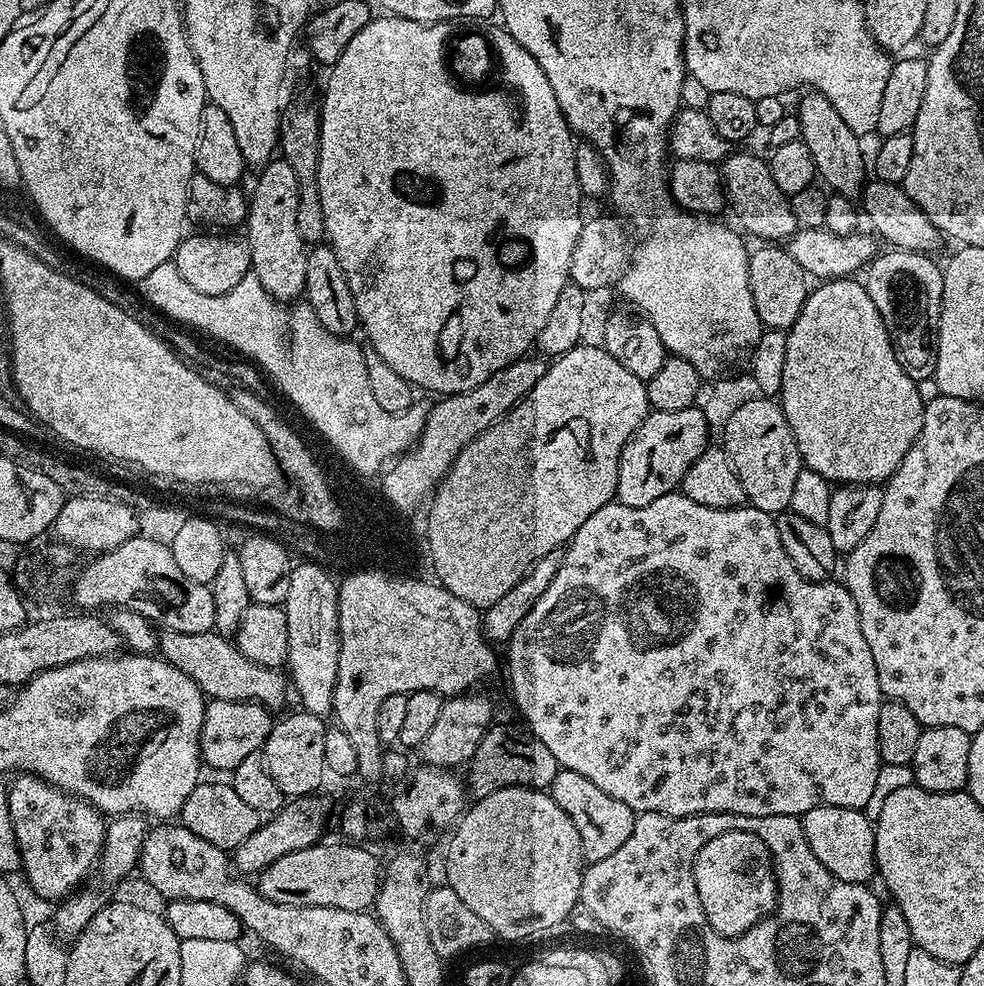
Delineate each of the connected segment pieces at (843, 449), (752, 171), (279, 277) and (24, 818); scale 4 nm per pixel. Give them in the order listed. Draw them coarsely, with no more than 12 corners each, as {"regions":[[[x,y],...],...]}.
{"regions":[[[856,278],[809,291],[778,403],[803,467],[888,481],[922,430]],[[763,155],[722,162],[727,207],[760,242],[787,242],[792,201]],[[273,158],[250,192],[250,272],[275,300],[304,291],[298,174]],[[20,774],[8,809],[22,876],[59,902],[104,851],[99,808]]]}

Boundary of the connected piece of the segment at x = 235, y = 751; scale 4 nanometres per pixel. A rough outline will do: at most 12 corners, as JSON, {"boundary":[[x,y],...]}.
{"boundary":[[213,700],[204,709],[203,763],[231,772],[264,747],[263,704]]}

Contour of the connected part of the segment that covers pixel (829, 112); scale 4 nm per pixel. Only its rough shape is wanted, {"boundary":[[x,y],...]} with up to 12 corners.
{"boundary":[[821,92],[798,109],[817,177],[837,196],[866,183],[861,137]]}

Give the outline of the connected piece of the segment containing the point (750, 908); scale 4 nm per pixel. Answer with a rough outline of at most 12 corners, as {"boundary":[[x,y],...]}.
{"boundary":[[756,832],[706,842],[694,878],[707,920],[744,935],[779,903]]}

